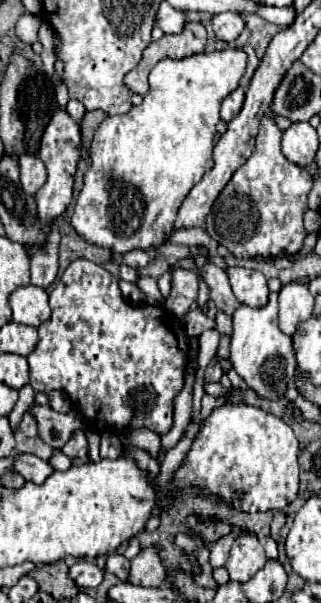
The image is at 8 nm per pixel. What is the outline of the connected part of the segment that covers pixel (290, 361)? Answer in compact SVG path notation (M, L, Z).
M277 294L269 296L269 302L261 308L241 306L233 314L233 336L231 336L231 364L235 372L263 398L281 398L287 390L289 380L295 378L297 360L291 336L283 334L277 324Z

